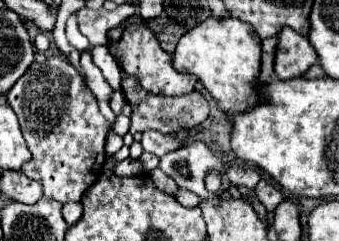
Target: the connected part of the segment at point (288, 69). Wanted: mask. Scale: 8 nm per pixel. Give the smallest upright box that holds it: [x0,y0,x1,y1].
[274,28,318,80]

